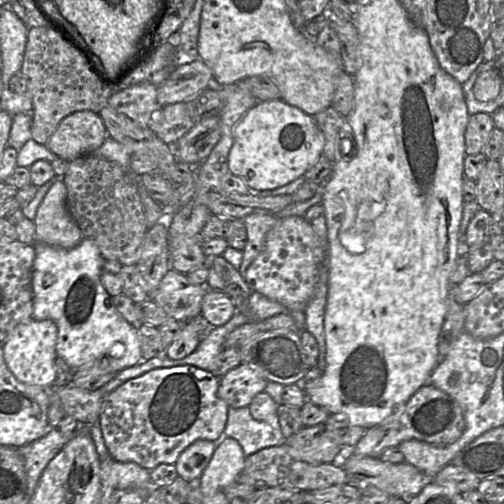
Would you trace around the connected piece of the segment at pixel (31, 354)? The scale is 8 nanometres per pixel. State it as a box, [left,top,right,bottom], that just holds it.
[2,319,58,388]

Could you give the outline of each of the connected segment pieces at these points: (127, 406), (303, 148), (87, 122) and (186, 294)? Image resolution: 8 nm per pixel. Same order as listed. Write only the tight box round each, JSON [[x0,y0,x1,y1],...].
[[99,365,229,470],[228,99,324,190],[46,111,108,161],[151,269,209,322]]

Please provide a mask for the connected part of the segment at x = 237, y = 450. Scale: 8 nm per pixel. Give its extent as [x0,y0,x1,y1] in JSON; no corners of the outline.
[197,438,246,496]

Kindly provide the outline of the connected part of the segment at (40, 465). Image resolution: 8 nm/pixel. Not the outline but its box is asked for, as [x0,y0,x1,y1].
[18,428,77,496]

